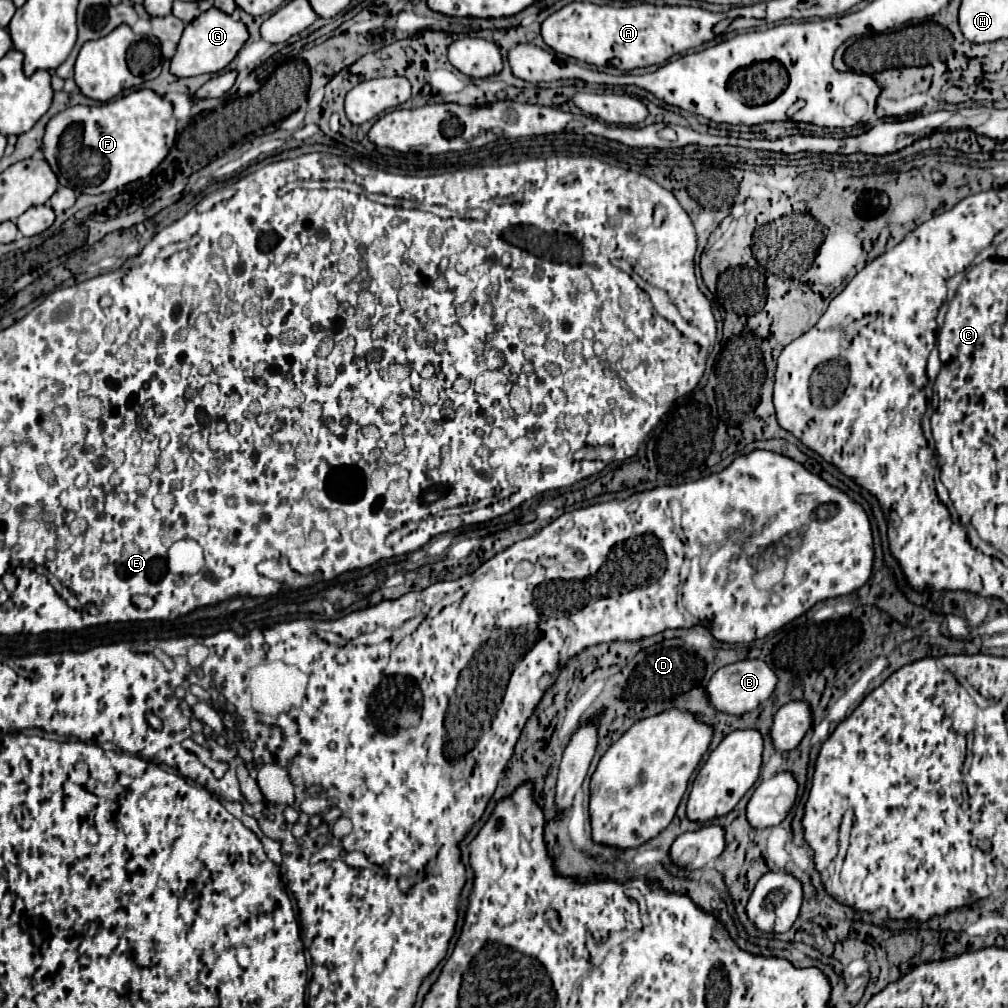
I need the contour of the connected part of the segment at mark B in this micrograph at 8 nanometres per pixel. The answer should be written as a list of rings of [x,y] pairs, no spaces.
[[[742,660],[714,672],[710,682],[706,684],[706,698],[710,700],[710,706],[714,710],[740,716],[744,712],[754,710],[760,702],[768,700],[768,696],[774,692],[776,682],[776,674],[762,660]]]

